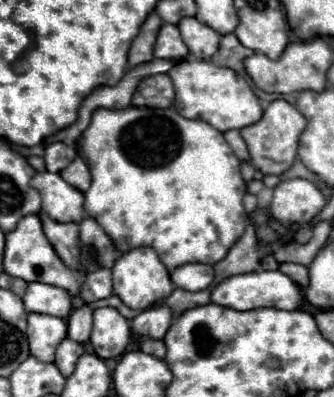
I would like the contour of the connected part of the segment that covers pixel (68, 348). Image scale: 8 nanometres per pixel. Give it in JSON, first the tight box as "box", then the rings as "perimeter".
{"box":[54,337,84,377],"perimeter":[[[68,337],[58,345],[56,349],[56,361],[54,365],[60,369],[60,373],[64,373],[64,377],[70,377],[72,375],[72,369],[76,367],[76,361],[84,355],[84,347],[70,341]]]}

